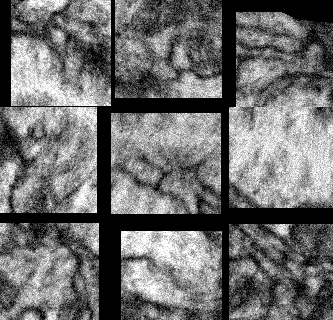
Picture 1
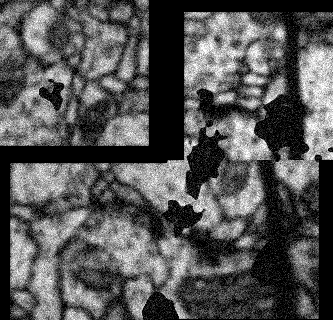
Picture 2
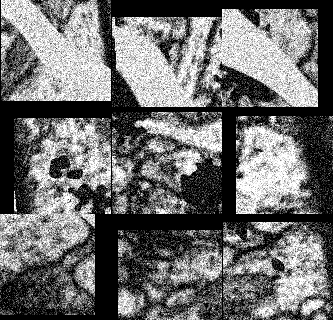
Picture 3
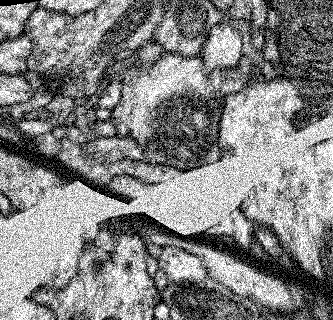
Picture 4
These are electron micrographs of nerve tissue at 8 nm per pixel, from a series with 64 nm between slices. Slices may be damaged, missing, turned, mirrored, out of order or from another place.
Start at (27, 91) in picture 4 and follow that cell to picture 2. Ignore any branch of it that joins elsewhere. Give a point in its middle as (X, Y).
(48, 34)

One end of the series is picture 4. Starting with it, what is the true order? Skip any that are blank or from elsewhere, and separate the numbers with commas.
4, 1, 3, 2

